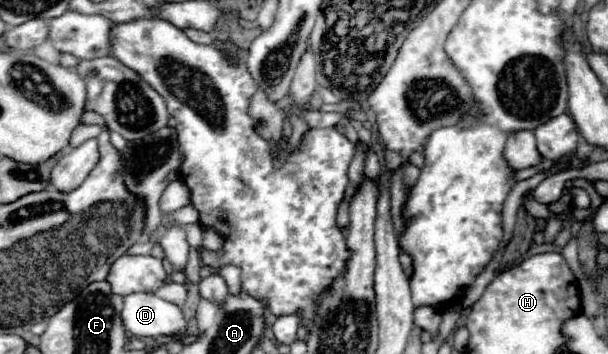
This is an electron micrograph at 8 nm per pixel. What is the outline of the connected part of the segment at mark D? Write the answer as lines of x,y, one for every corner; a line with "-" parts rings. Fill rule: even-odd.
146,292
124,296
122,322
126,330
138,338
180,336
188,330
188,320
176,304

